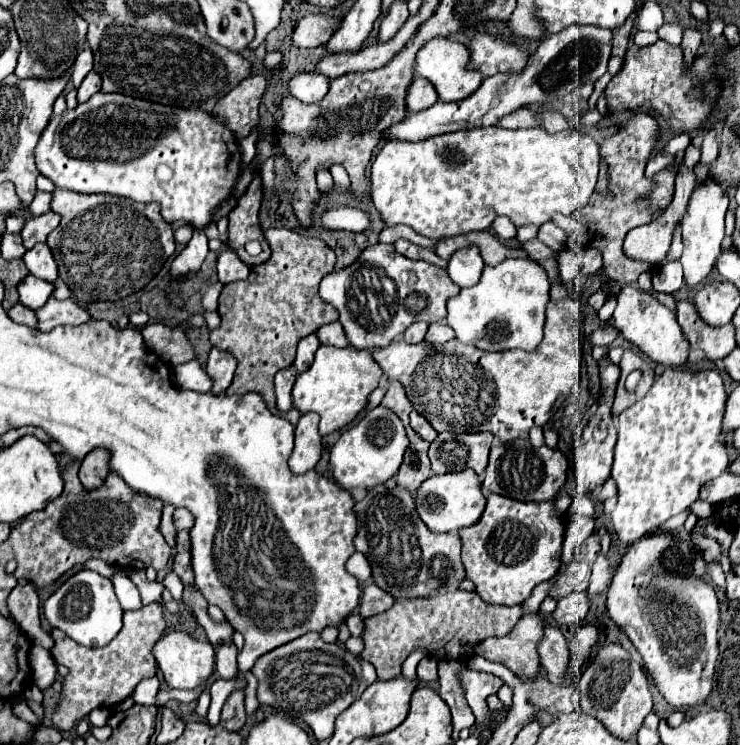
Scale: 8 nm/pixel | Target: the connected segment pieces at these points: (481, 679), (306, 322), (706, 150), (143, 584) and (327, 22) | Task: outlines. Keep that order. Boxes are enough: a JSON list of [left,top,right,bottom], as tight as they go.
[[459,667,503,725],[211,229,339,425],[701,129,719,165],[130,570,164,606],[293,15,341,47]]

